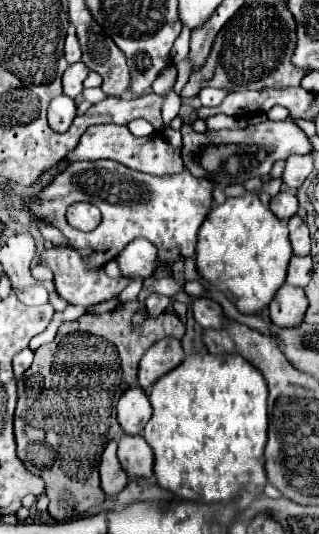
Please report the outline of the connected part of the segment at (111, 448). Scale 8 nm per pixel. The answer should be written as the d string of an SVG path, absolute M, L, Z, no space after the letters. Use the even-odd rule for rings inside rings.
M110 441L102 453L100 479L102 479L104 493L110 497L118 495L128 483L128 477L126 477L124 469L118 463L118 457L116 457L116 441Z

